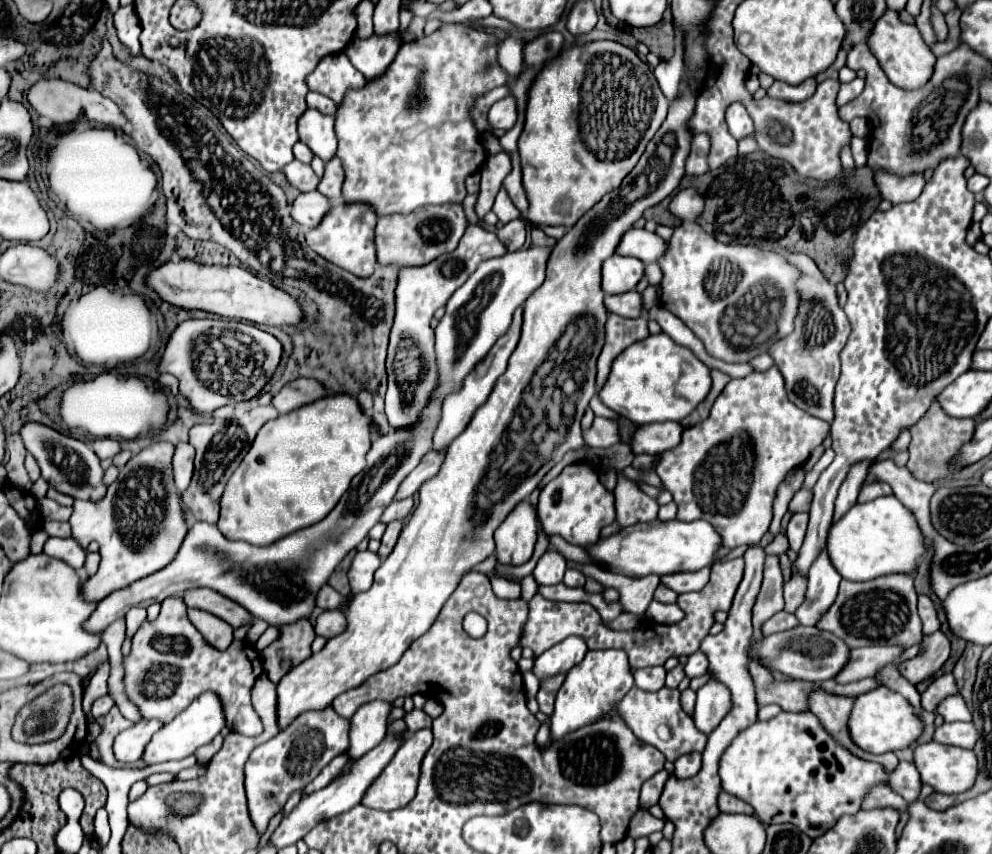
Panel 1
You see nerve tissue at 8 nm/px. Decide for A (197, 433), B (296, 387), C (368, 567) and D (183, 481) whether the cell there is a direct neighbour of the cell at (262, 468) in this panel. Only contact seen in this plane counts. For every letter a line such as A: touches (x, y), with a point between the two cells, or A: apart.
A: touches (239, 465)
B: touches (305, 405)
C: apart
D: apart

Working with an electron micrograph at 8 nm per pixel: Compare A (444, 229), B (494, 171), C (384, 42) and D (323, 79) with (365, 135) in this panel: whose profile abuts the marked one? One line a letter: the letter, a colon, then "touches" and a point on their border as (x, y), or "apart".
A: touches (418, 208)
B: touches (484, 164)
C: touches (388, 65)
D: touches (351, 87)

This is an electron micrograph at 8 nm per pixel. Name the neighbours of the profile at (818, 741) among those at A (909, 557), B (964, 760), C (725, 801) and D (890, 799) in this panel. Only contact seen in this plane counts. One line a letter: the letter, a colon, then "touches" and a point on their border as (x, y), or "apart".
A: apart
B: touches (918, 771)
C: touches (740, 798)
D: touches (889, 788)

